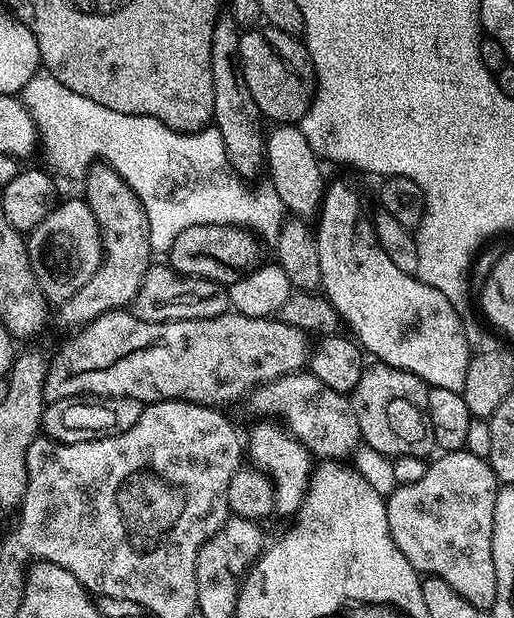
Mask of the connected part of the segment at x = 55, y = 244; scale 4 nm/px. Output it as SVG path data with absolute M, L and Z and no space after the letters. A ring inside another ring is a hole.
M81 197L70 198L67 202L59 201L54 211L44 216L44 220L40 220L40 224L36 224L34 230L29 231L26 238L26 251L32 272L47 303L61 304L67 302L72 296L76 296L76 292L80 292L80 288L84 288L84 284L88 284L88 280L92 280L92 276L96 276L96 272L102 266L104 257L102 230L98 227L92 208Z

